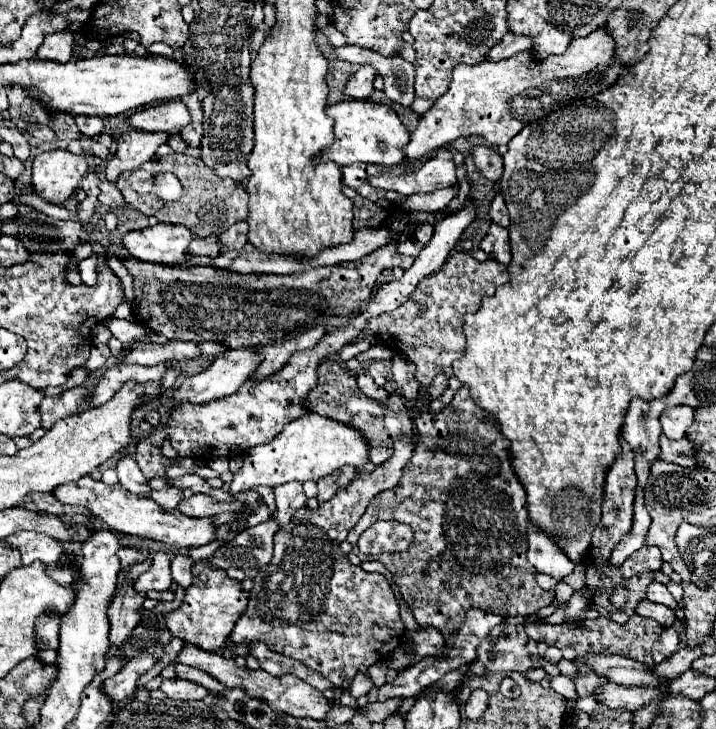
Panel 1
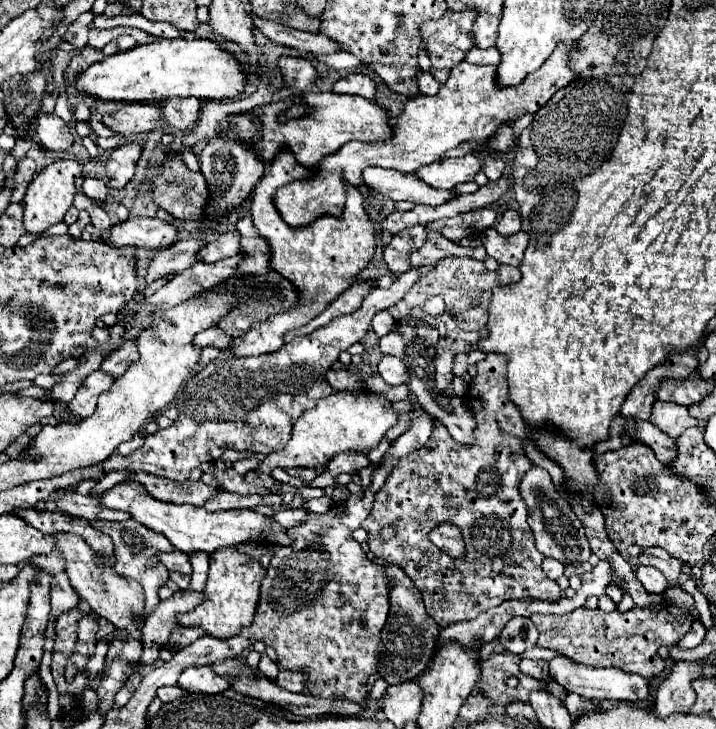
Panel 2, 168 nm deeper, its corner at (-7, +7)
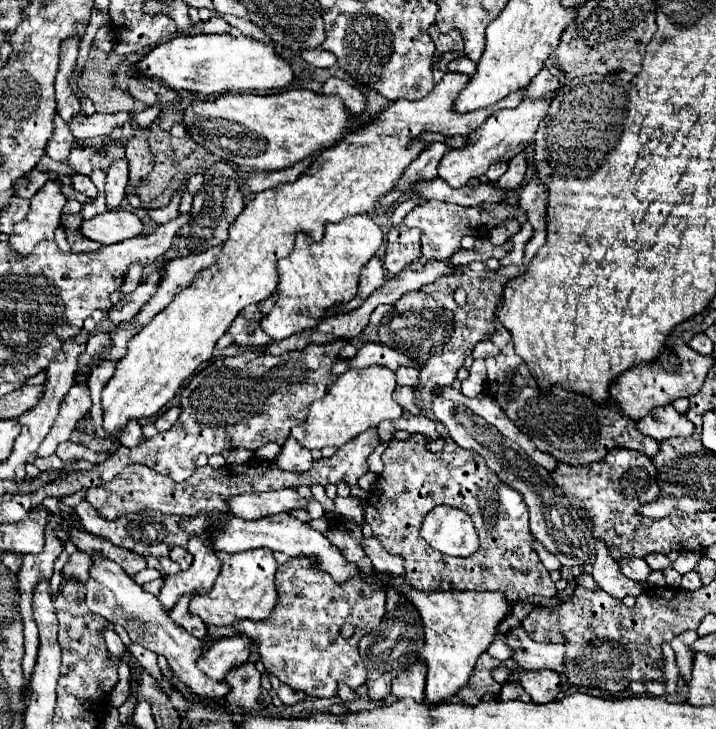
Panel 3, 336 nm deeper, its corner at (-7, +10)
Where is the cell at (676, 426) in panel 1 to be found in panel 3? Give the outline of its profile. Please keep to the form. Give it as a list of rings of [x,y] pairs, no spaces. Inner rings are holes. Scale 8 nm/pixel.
[[[664,404],[650,410],[638,420],[638,426],[644,434],[658,442],[672,436],[690,436],[694,432],[694,424],[684,414],[676,412],[672,404]]]

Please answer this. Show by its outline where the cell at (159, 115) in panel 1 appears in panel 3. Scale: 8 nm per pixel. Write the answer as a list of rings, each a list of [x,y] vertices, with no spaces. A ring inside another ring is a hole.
[[[118,112],[118,114],[92,114],[92,116],[74,116],[68,126],[70,132],[74,134],[76,140],[84,138],[94,138],[94,136],[106,136],[116,128],[122,128],[128,124],[132,118],[128,112]]]

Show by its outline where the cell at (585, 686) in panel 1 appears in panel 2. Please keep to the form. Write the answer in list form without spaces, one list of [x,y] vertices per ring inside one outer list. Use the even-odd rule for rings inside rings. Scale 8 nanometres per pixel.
[[[664,601],[664,605],[636,607],[626,613],[604,613],[600,609],[580,607],[568,615],[532,615],[530,619],[539,631],[538,647],[554,649],[582,665],[618,667],[628,673],[638,673],[644,679],[654,679],[662,675],[666,667],[658,657],[658,649],[662,645],[676,645],[690,631],[692,621],[700,619],[700,613],[696,609],[682,611]],[[660,613],[664,619],[656,619]]]

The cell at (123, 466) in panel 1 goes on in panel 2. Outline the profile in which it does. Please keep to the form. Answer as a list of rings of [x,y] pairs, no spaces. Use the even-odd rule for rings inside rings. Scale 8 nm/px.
[[[136,433],[134,439],[130,439],[128,443],[122,443],[122,445],[118,447],[118,453],[120,453],[120,455],[130,455],[130,453],[134,453],[138,447],[142,447],[142,443],[144,443],[142,433]]]

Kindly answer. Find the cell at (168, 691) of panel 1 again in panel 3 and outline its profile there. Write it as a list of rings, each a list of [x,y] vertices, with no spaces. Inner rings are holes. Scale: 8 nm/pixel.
[[[238,634],[234,638],[220,638],[212,648],[208,648],[196,662],[196,666],[212,680],[224,682],[226,674],[248,662],[250,656],[250,638]]]

